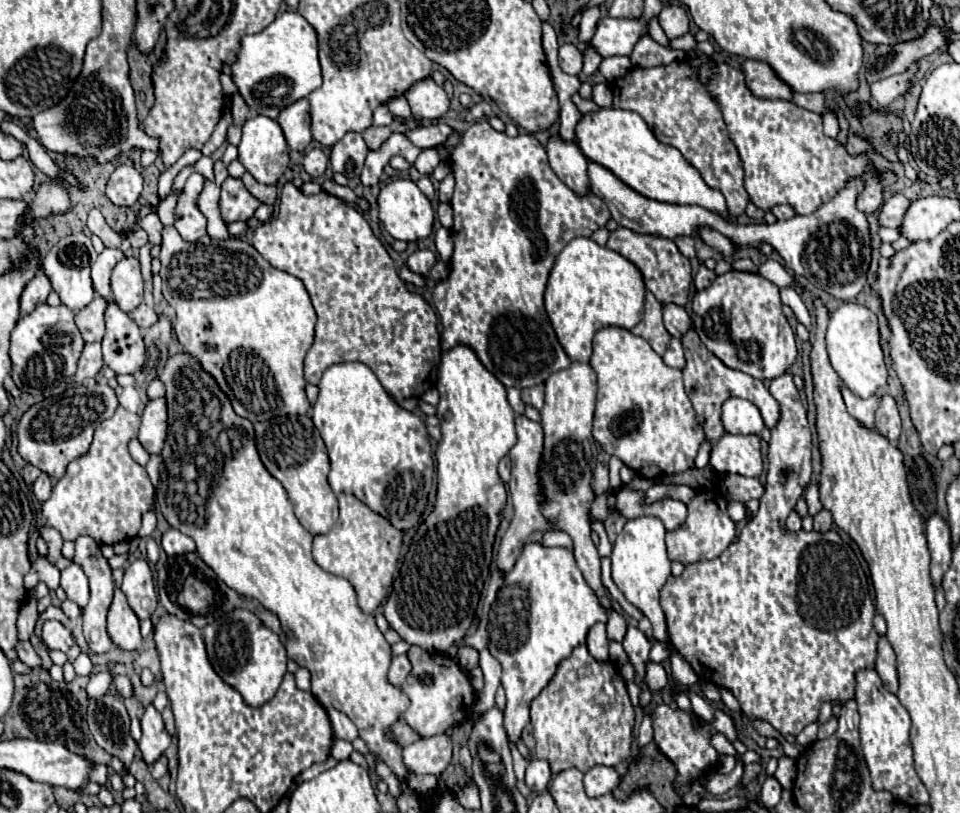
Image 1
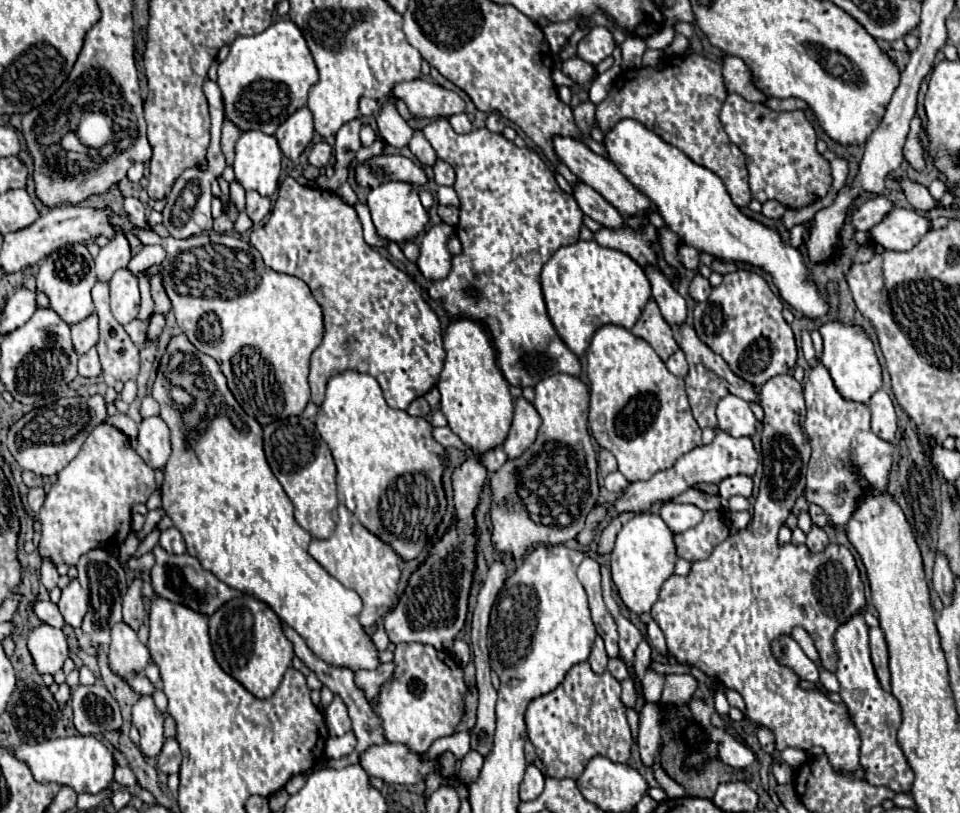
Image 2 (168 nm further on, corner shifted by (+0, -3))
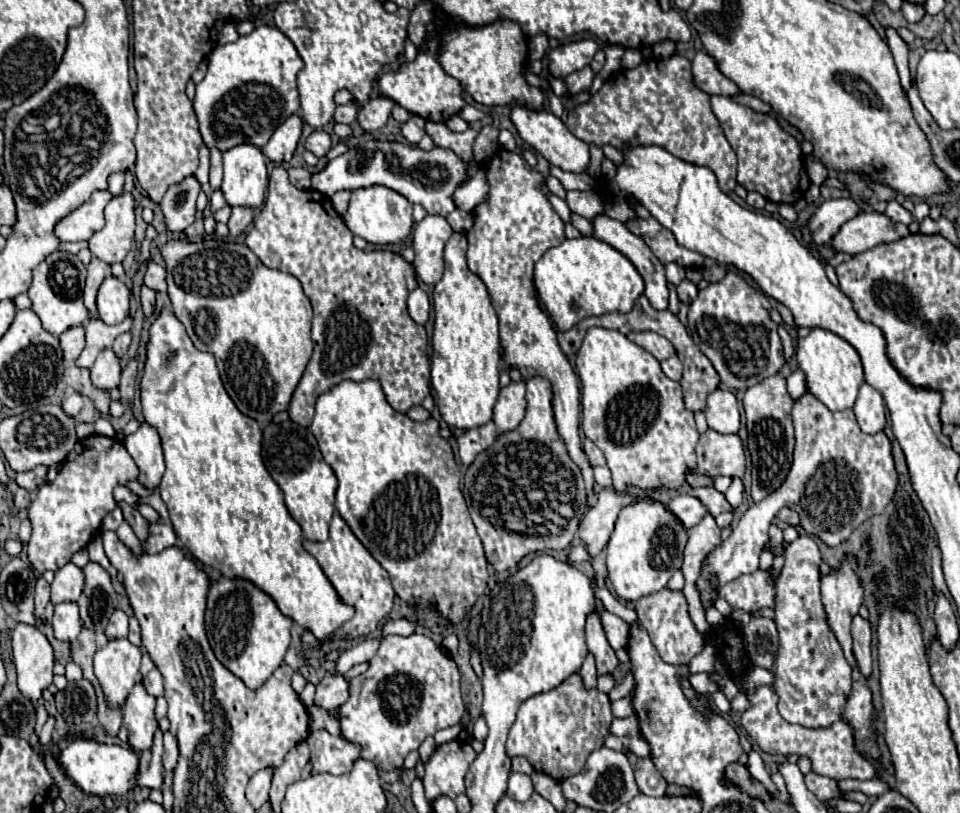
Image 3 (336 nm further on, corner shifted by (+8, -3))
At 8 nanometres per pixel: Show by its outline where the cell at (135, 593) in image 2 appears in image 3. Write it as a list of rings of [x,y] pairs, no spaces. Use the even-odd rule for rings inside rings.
[[[115,610],[113,616],[109,618],[105,634],[109,638],[125,638],[127,636],[127,620],[129,620],[129,616],[123,610]]]

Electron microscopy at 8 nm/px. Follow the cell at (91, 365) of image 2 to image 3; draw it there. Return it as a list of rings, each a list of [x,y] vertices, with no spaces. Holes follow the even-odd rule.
[[[127,316],[121,324],[115,324],[115,326],[107,326],[101,320],[91,318],[89,324],[85,326],[85,330],[87,330],[87,344],[85,344],[83,352],[81,352],[81,356],[75,360],[75,366],[77,368],[91,368],[93,362],[95,362],[95,358],[97,358],[97,354],[103,348],[111,346],[113,340],[119,334],[127,332],[131,328],[131,324],[133,324],[133,318],[131,316]]]

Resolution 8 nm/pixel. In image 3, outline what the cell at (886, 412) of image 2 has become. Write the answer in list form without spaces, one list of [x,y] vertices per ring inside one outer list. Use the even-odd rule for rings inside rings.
[[[863,384],[853,406],[859,428],[865,434],[877,434],[885,428],[885,402],[883,396],[869,384]]]

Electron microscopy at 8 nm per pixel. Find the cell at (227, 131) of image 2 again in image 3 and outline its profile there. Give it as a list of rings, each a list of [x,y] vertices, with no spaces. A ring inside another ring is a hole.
[[[211,150],[211,174],[209,174],[209,184],[211,188],[219,188],[223,178],[223,164],[221,164],[221,150]]]

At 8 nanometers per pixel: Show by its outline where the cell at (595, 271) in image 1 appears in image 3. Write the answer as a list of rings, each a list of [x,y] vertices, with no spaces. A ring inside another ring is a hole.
[[[595,236],[565,240],[547,250],[535,264],[535,290],[555,322],[557,330],[571,330],[587,316],[603,316],[611,312],[627,314],[635,300],[643,294],[643,278],[635,266],[615,248]]]

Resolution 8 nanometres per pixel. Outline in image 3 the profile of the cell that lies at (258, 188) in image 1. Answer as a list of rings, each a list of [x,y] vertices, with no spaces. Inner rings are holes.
[[[247,206],[233,208],[233,214],[231,214],[229,224],[227,224],[231,236],[239,236],[241,232],[245,232],[253,224],[253,214],[255,214],[255,210],[247,208]]]

